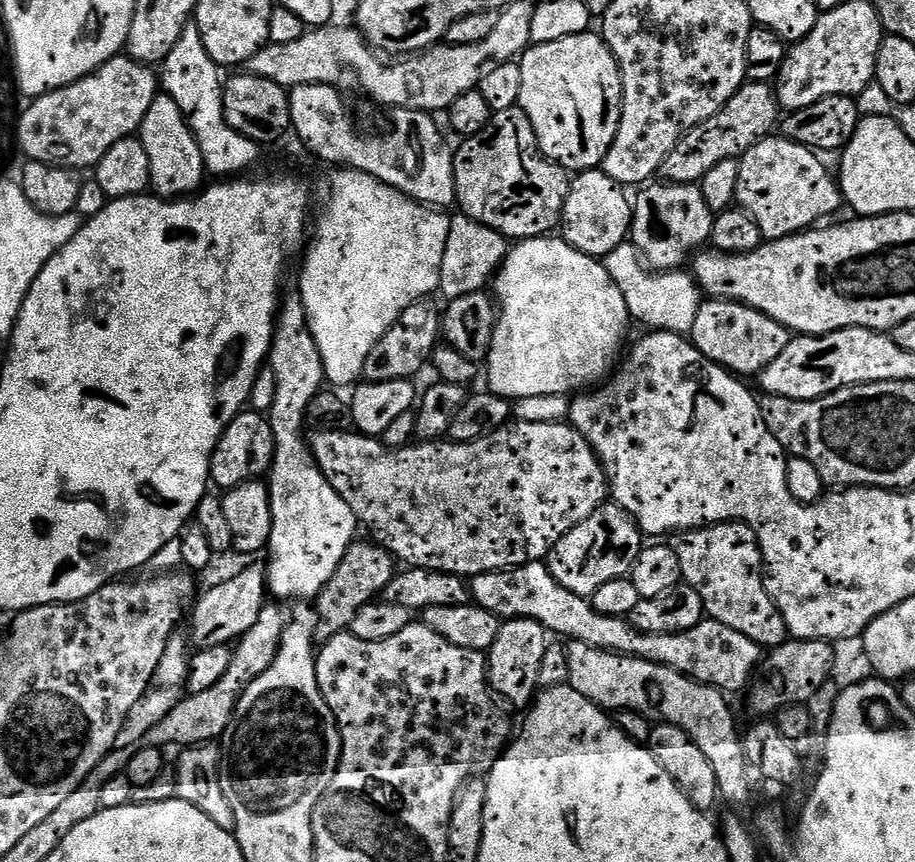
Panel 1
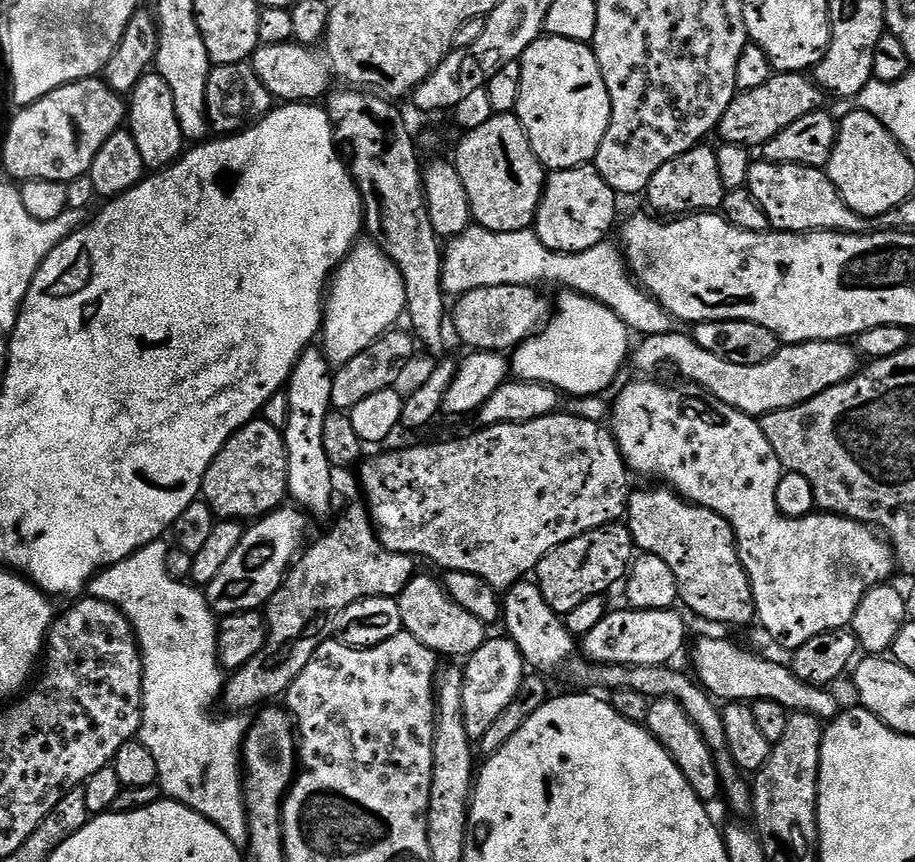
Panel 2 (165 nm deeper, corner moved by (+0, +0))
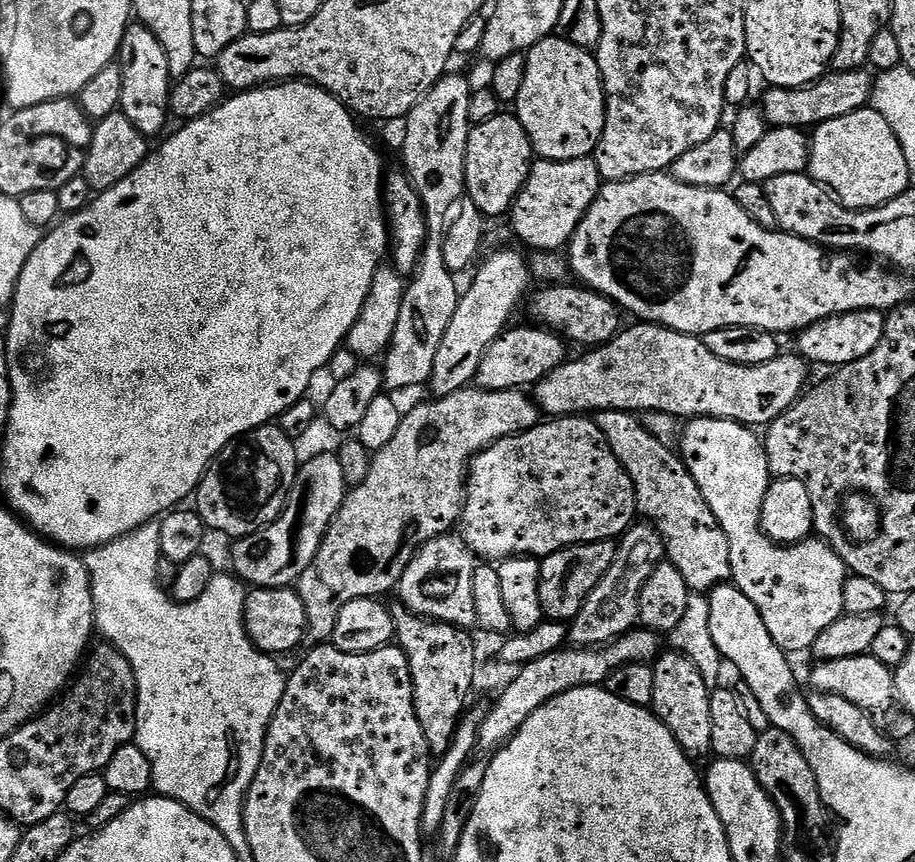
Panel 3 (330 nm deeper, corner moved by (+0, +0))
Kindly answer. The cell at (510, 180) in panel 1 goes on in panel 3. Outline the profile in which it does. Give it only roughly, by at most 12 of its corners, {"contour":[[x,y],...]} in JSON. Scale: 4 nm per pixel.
{"contour":[[514,114],[468,133],[464,187],[486,218],[511,209],[533,163]]}

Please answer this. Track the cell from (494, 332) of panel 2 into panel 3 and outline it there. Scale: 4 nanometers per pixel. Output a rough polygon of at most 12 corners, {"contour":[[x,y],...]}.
{"contour":[[556,282],[527,301],[537,325],[591,350],[621,331],[607,296]]}

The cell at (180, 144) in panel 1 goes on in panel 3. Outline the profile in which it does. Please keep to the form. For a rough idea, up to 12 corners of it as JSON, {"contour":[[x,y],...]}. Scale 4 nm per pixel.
{"contour":[[129,23],[119,111],[143,136],[170,121],[174,77],[162,42]]}

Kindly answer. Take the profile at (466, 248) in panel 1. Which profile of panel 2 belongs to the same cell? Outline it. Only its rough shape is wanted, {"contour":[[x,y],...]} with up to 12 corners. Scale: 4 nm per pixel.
{"contour":[[477,224],[447,243],[443,288],[578,292],[641,337],[672,315],[615,243],[551,252],[535,231]]}

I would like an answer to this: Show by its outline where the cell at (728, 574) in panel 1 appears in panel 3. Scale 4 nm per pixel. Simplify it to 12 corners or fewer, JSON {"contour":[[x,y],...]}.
{"contour":[[630,412],[594,423],[689,593],[731,577],[684,461]]}

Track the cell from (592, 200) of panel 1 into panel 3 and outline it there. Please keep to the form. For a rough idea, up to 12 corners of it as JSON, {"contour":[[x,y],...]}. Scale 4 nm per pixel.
{"contour":[[537,159],[506,220],[556,254],[602,181],[595,159]]}

